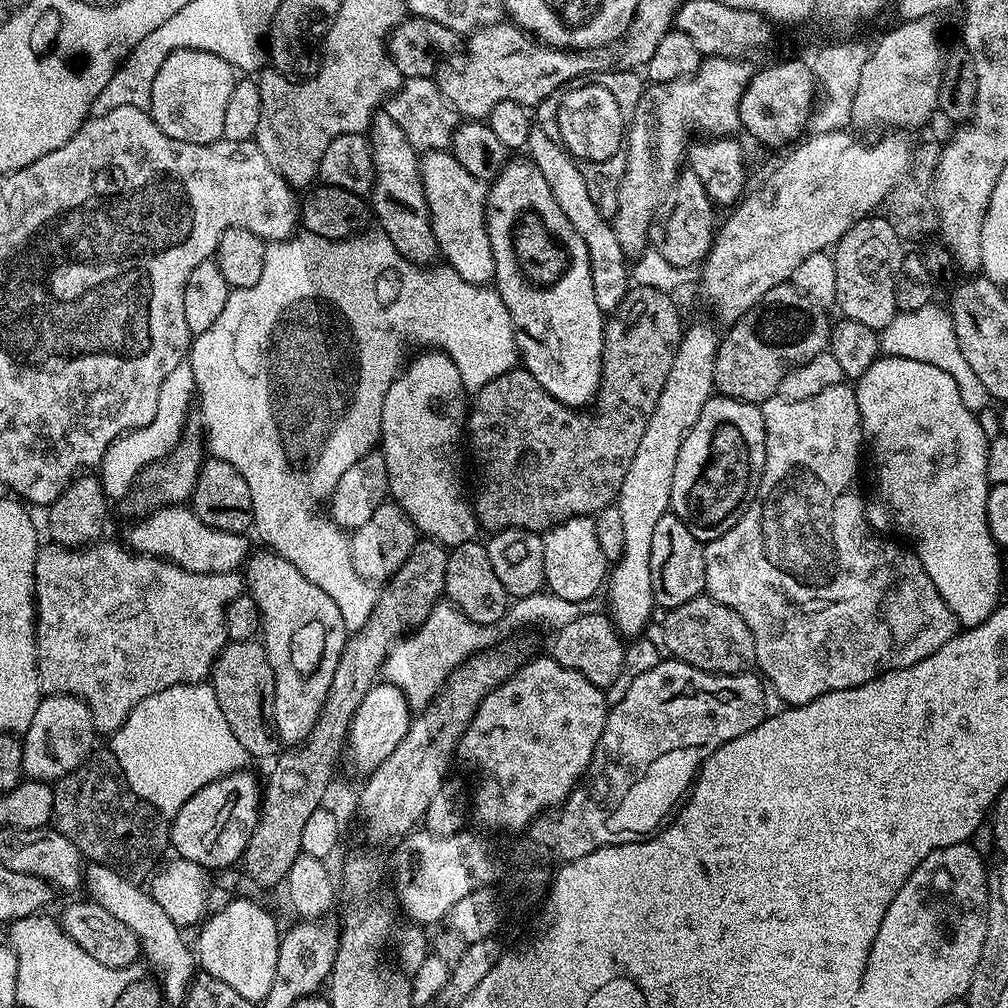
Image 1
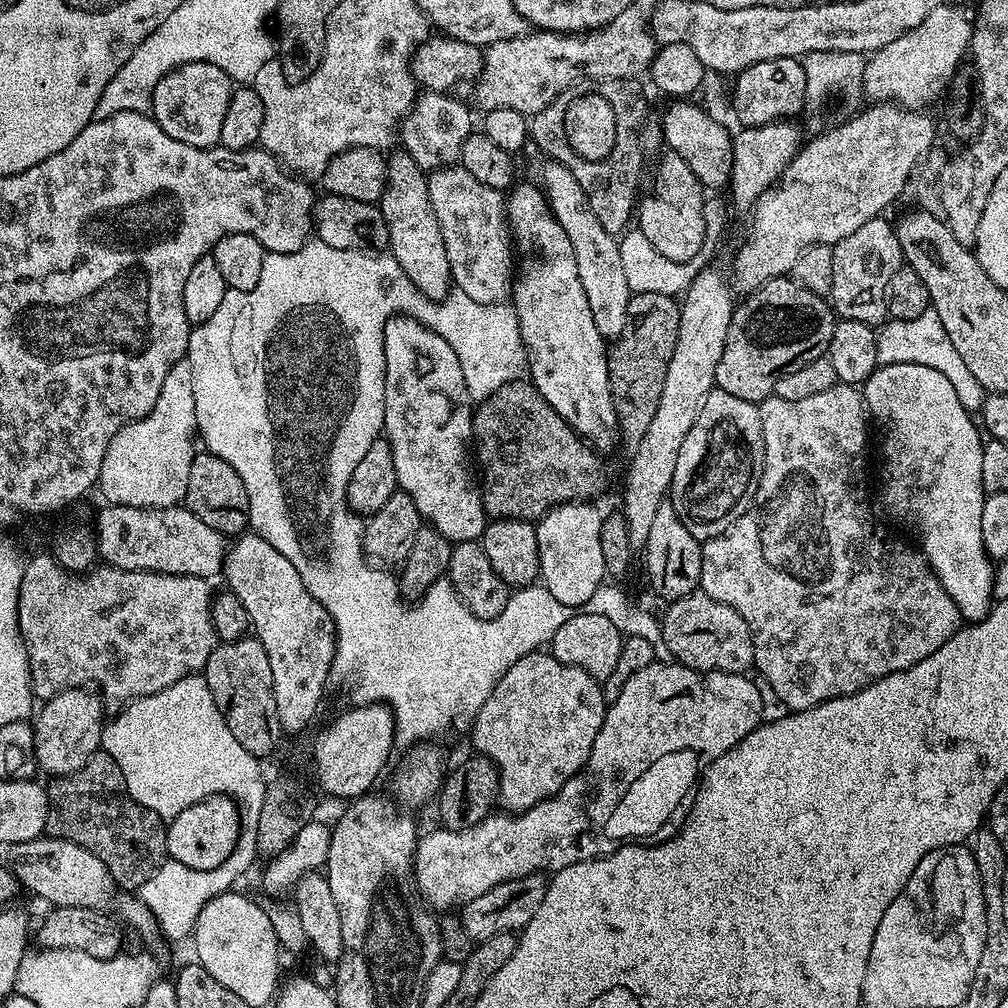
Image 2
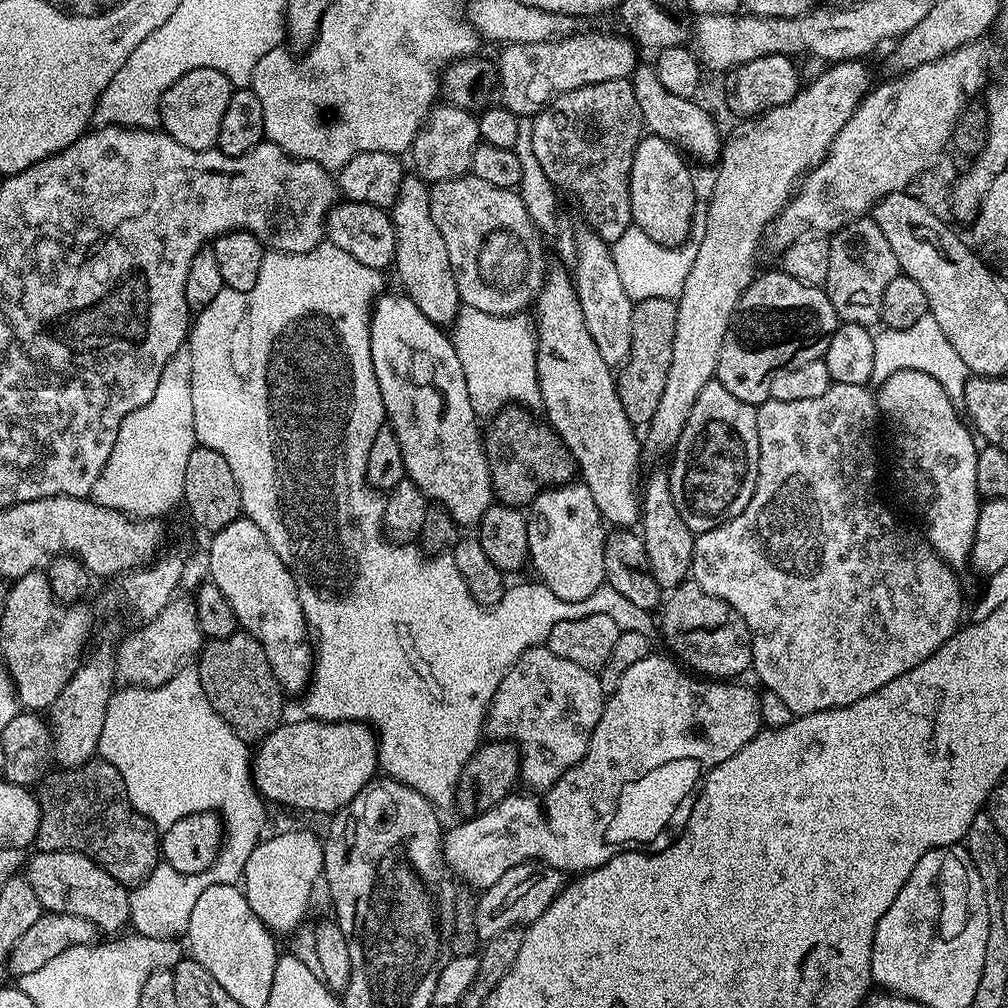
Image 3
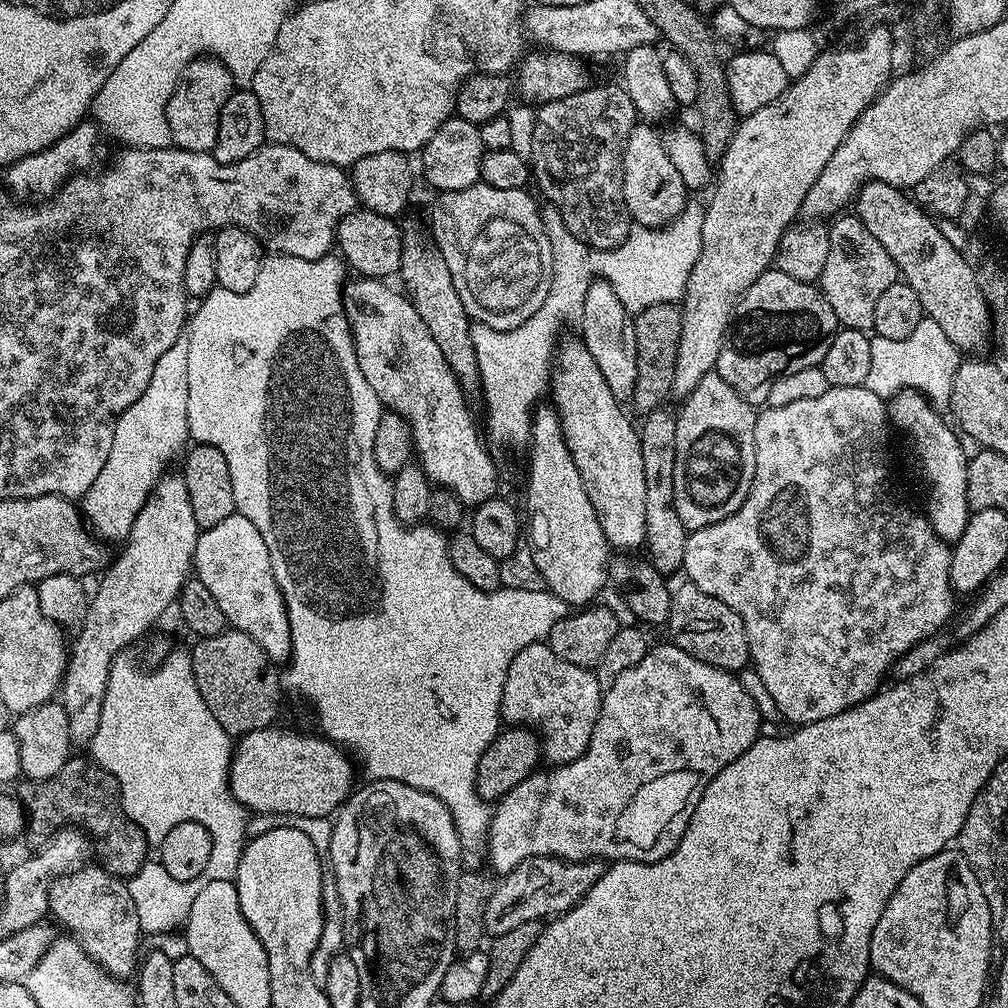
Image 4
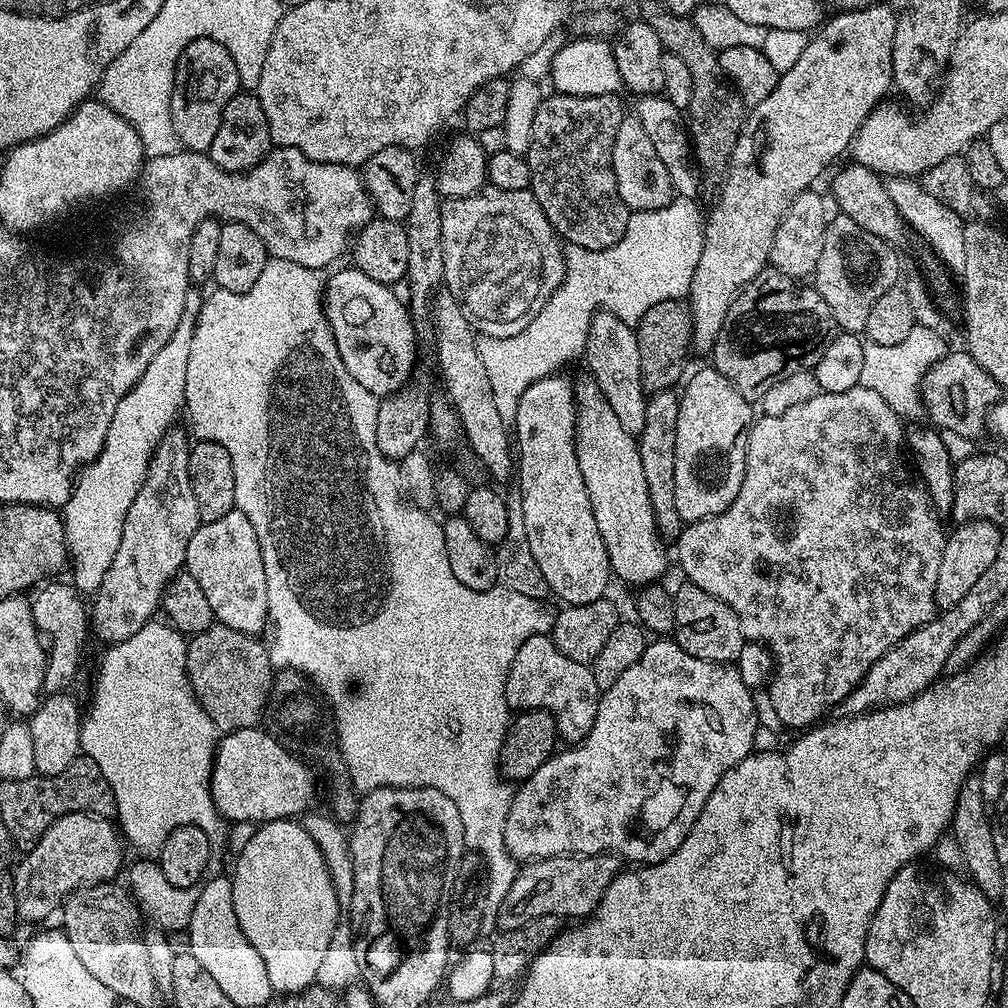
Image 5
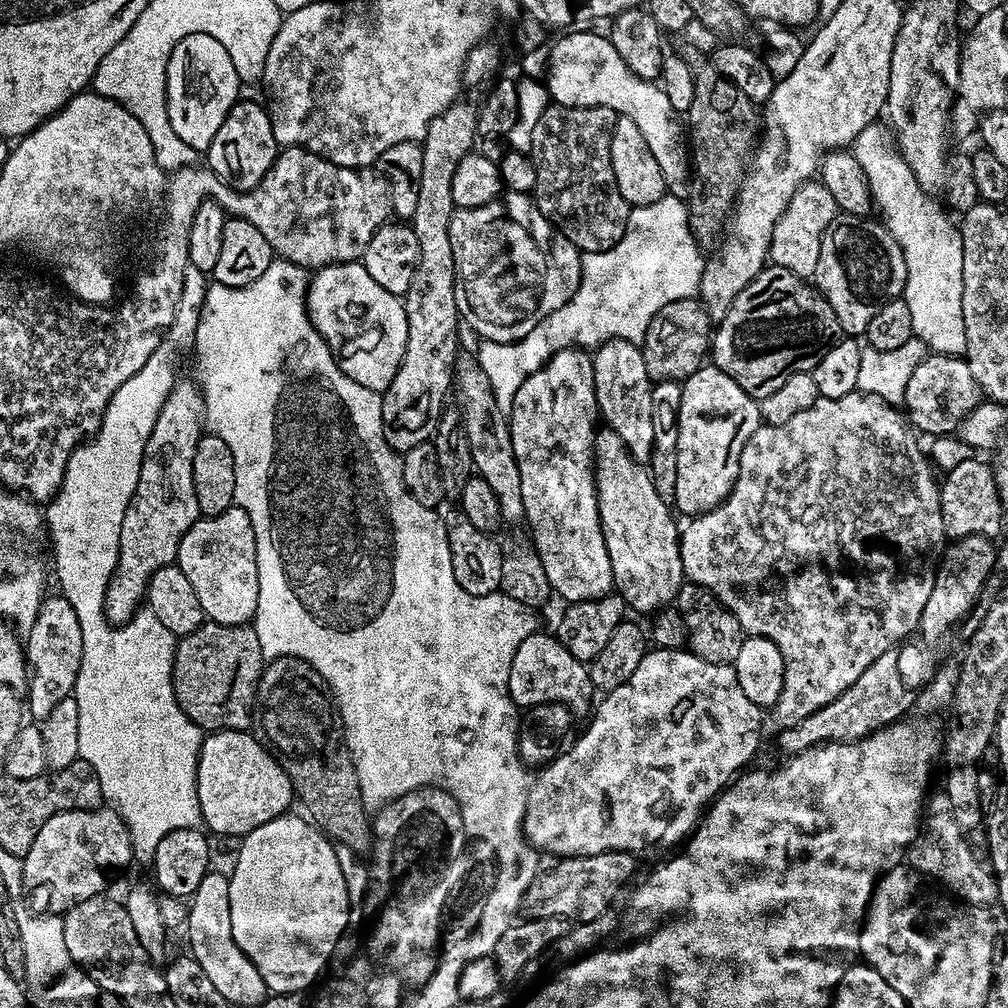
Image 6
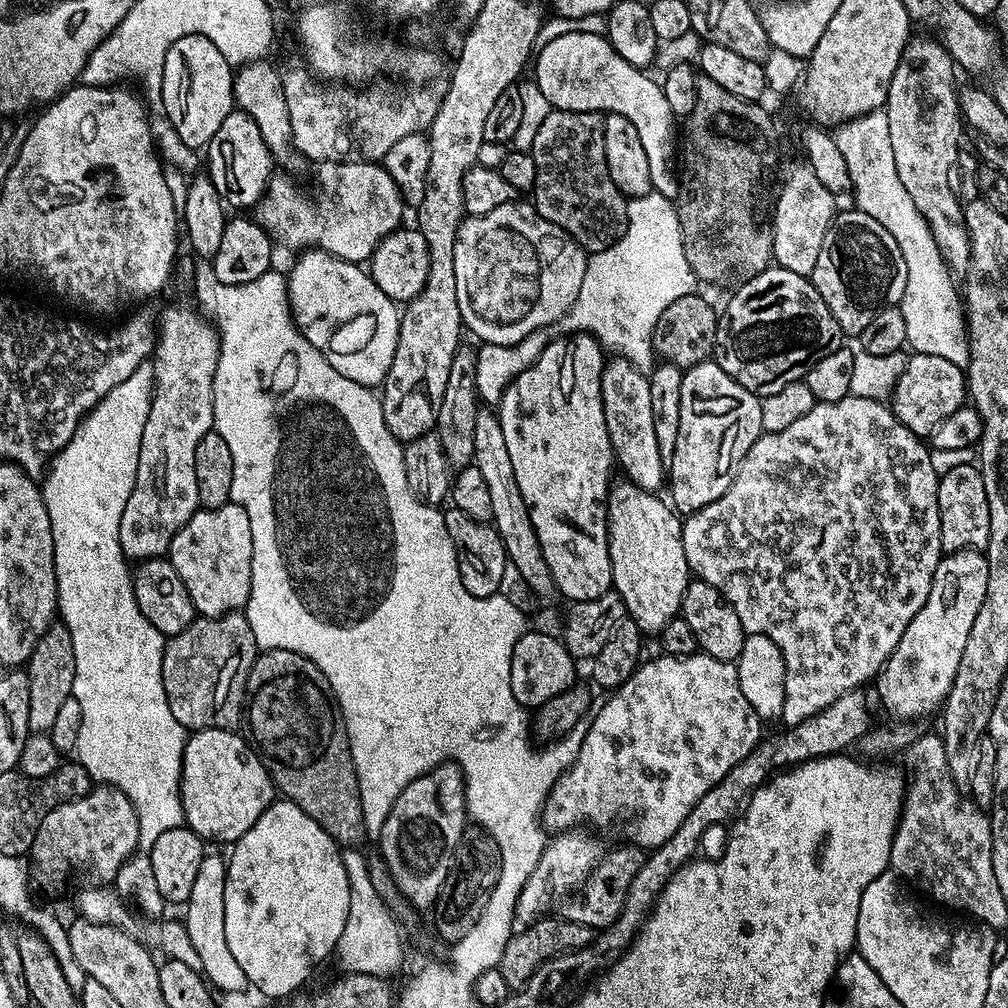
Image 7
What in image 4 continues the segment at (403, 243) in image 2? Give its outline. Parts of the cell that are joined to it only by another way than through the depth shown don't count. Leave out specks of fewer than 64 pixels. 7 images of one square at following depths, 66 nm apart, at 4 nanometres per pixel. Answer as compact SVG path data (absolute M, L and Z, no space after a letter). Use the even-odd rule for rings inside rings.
M405 223L402 231L404 245L398 276L404 279L406 295L414 310L418 310L418 318L426 322L426 330L430 330L434 342L438 342L442 354L446 354L446 362L460 379L465 393L475 393L480 382L480 371L472 345L473 321L468 319L466 306L462 306L462 298L458 298L458 290L454 290L454 278L450 278L450 270L446 270L446 258L442 258L440 251L434 247L425 229L423 232L418 225Z

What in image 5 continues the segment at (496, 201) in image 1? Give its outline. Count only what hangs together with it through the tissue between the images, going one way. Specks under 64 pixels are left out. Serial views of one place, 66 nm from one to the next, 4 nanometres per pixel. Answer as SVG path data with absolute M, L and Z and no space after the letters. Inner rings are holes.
M591 378L576 380L576 457L578 468L582 470L582 478L586 482L586 492L590 494L590 502L594 510L594 522L598 522L598 534L602 534L602 542L606 546L608 566L613 577L625 580L636 586L652 586L664 576L668 568L670 552L664 549L662 539L654 518L654 506L650 504L650 490L646 488L646 470L642 470L642 454L638 440L633 433L618 422L614 410L610 410L610 402L602 394L602 390Z

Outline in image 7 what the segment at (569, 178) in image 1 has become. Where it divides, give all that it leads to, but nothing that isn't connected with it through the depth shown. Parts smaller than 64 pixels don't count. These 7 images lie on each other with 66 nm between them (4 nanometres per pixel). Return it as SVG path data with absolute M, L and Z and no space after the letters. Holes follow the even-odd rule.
M612 358L602 374L602 406L606 414L606 430L610 434L612 454L625 477L642 490L659 493L666 484L666 462L658 450L654 434L654 410L650 406L650 382L630 361Z

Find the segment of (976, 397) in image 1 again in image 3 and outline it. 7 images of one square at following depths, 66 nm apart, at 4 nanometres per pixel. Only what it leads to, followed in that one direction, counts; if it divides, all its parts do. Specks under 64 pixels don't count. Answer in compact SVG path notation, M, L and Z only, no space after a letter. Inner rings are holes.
M926 314L906 328L884 328L874 334L874 369L871 381L881 385L891 374L899 370L916 370L930 374L932 378L944 386L948 396L955 404L963 403L965 386L970 379L968 367L962 358L955 353L954 346L946 339L946 334L939 329L932 315Z

